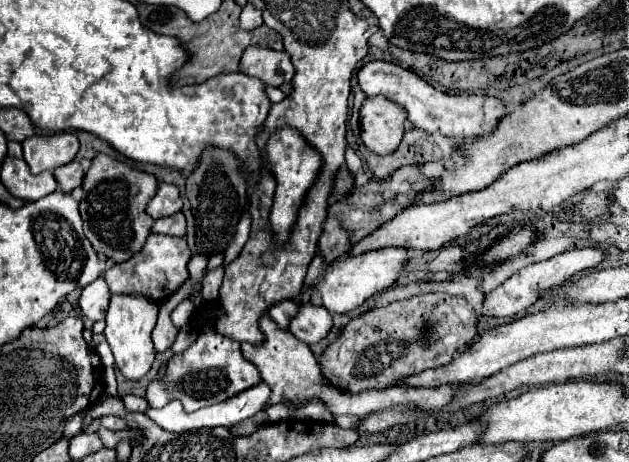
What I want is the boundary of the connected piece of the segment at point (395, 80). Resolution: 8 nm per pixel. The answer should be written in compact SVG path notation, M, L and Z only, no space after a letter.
M372 61L366 63L358 71L358 85L368 95L382 95L388 101L404 107L408 113L408 121L426 131L426 133L442 133L446 137L452 137L456 141L460 139L472 139L484 133L490 133L498 119L506 115L506 109L500 99L496 97L482 97L482 95L446 95L442 91L436 91L432 85L428 85L424 79L420 79L416 73L402 69L400 65L386 63L386 61Z

